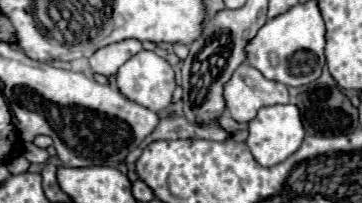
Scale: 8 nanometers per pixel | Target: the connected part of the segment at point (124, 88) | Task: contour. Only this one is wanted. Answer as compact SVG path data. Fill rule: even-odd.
M140 51L134 57L130 57L118 71L116 71L116 89L128 97L130 101L152 109L154 113L162 113L170 103L172 95L176 89L176 77L174 77L174 67L158 57L154 51Z

